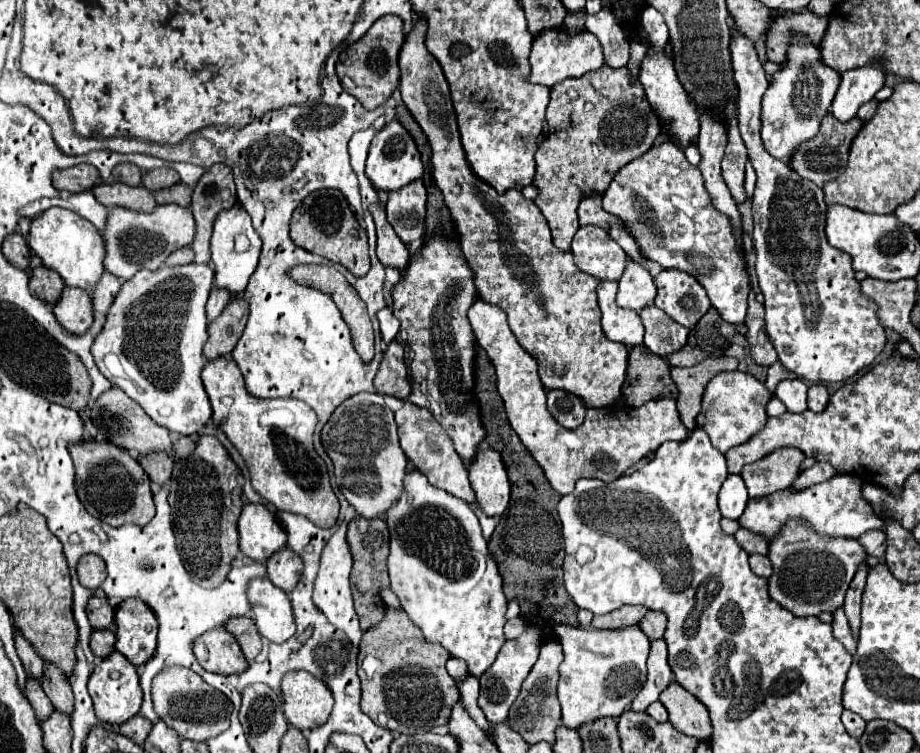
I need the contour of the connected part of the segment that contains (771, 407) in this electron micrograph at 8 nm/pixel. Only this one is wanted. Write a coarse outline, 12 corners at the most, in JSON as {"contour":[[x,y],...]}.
{"contour":[[773,396],[766,407],[768,417],[787,411],[780,399]]}

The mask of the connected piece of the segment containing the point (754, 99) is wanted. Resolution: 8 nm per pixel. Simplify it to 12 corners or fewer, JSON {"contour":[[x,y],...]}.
{"contour":[[730,22],[758,174],[756,276],[780,364],[844,382],[886,346],[824,192],[760,140],[768,88]]}

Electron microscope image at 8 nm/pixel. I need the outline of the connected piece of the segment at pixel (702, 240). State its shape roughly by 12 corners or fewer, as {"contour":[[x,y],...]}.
{"contour":[[664,142],[604,210],[646,260],[694,274],[742,324],[750,280],[698,166]]}

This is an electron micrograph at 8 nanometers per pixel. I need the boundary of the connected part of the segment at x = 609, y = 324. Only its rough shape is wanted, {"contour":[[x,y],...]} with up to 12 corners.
{"contour":[[616,282],[598,284],[602,328],[628,348],[642,344],[636,312],[616,306]]}

